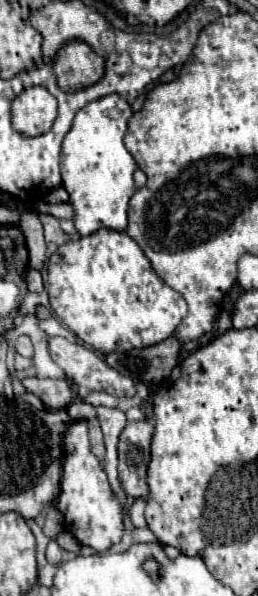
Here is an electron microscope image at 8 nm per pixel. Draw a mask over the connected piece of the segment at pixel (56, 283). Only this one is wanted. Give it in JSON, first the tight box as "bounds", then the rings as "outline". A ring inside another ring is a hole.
{"bounds":[49,229,187,353],"outline":[[[99,229],[79,241],[61,245],[49,259],[49,301],[55,315],[89,347],[111,353],[155,345],[169,339],[187,315],[187,301],[153,269],[141,247],[123,231]]]}

